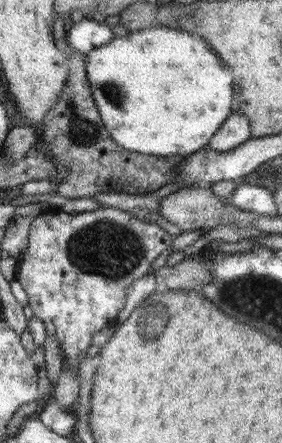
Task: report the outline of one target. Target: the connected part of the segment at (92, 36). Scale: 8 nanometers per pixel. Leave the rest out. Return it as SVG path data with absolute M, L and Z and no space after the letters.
M85 17L81 22L74 23L69 32L66 33L66 41L72 49L79 53L88 54L114 38L114 31L105 23L99 23Z

